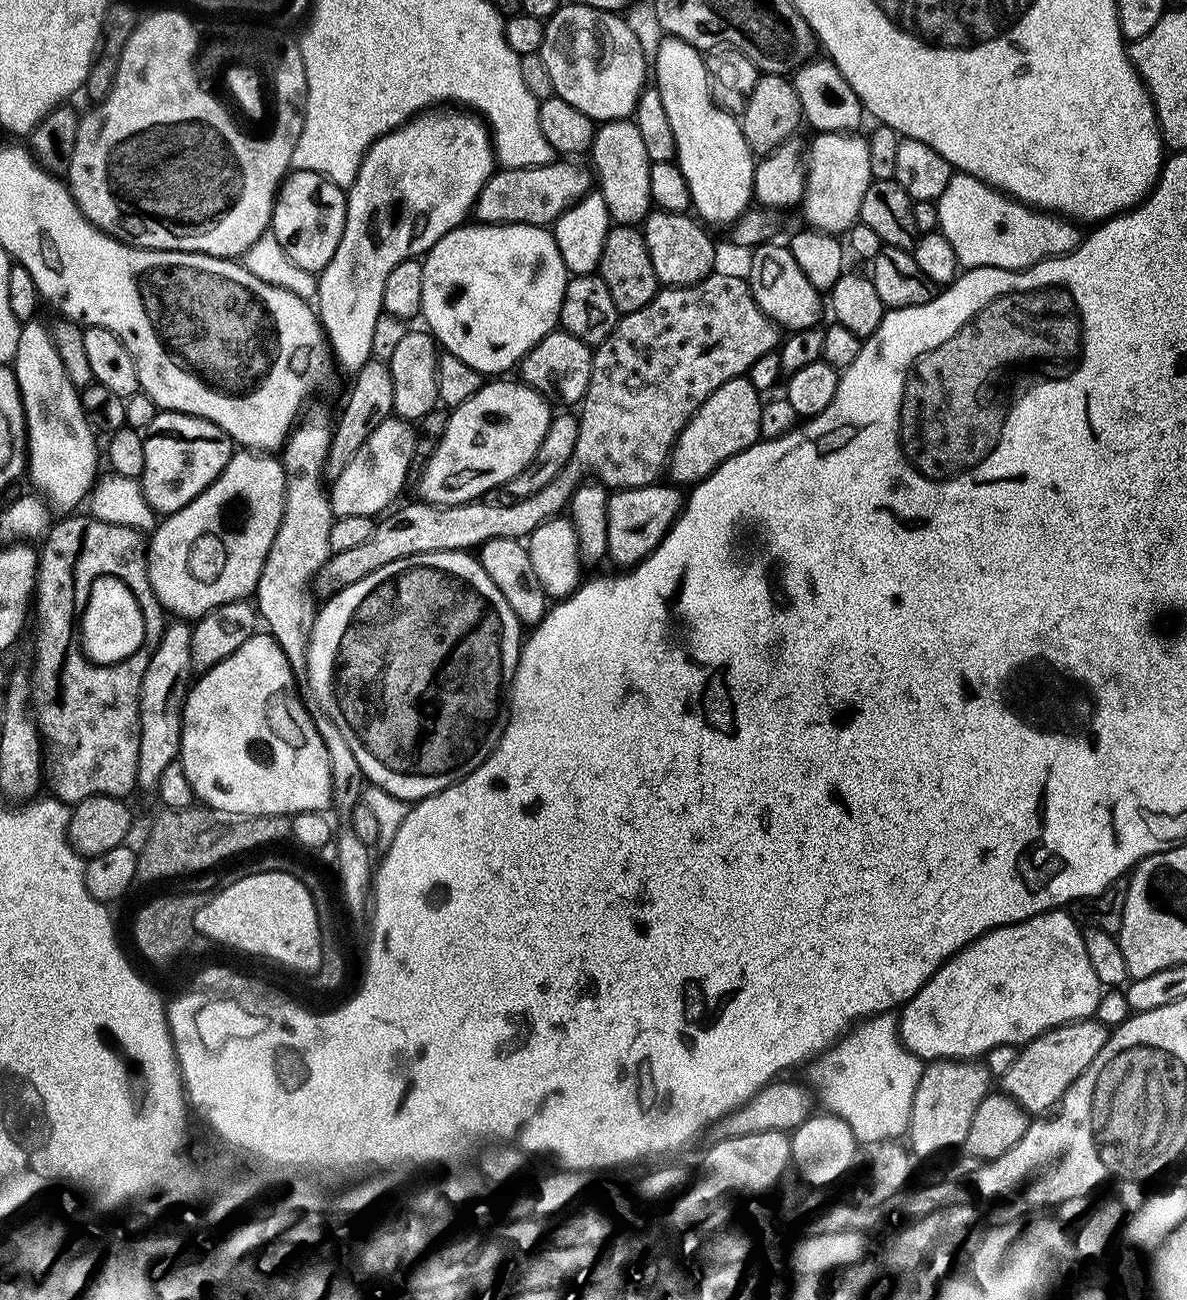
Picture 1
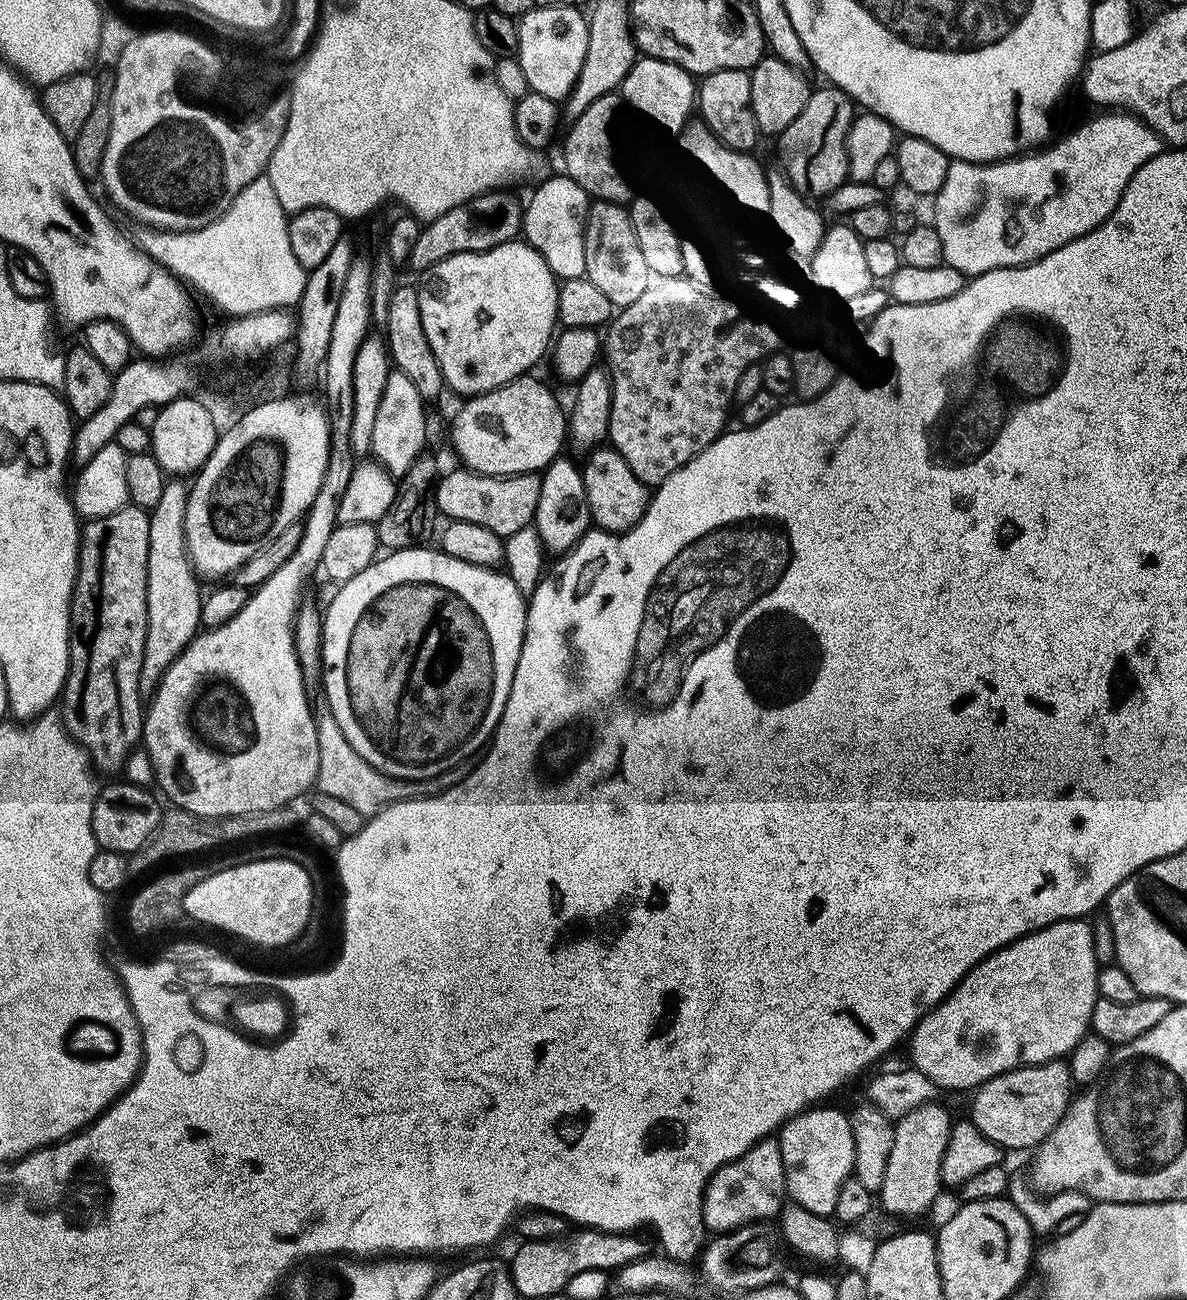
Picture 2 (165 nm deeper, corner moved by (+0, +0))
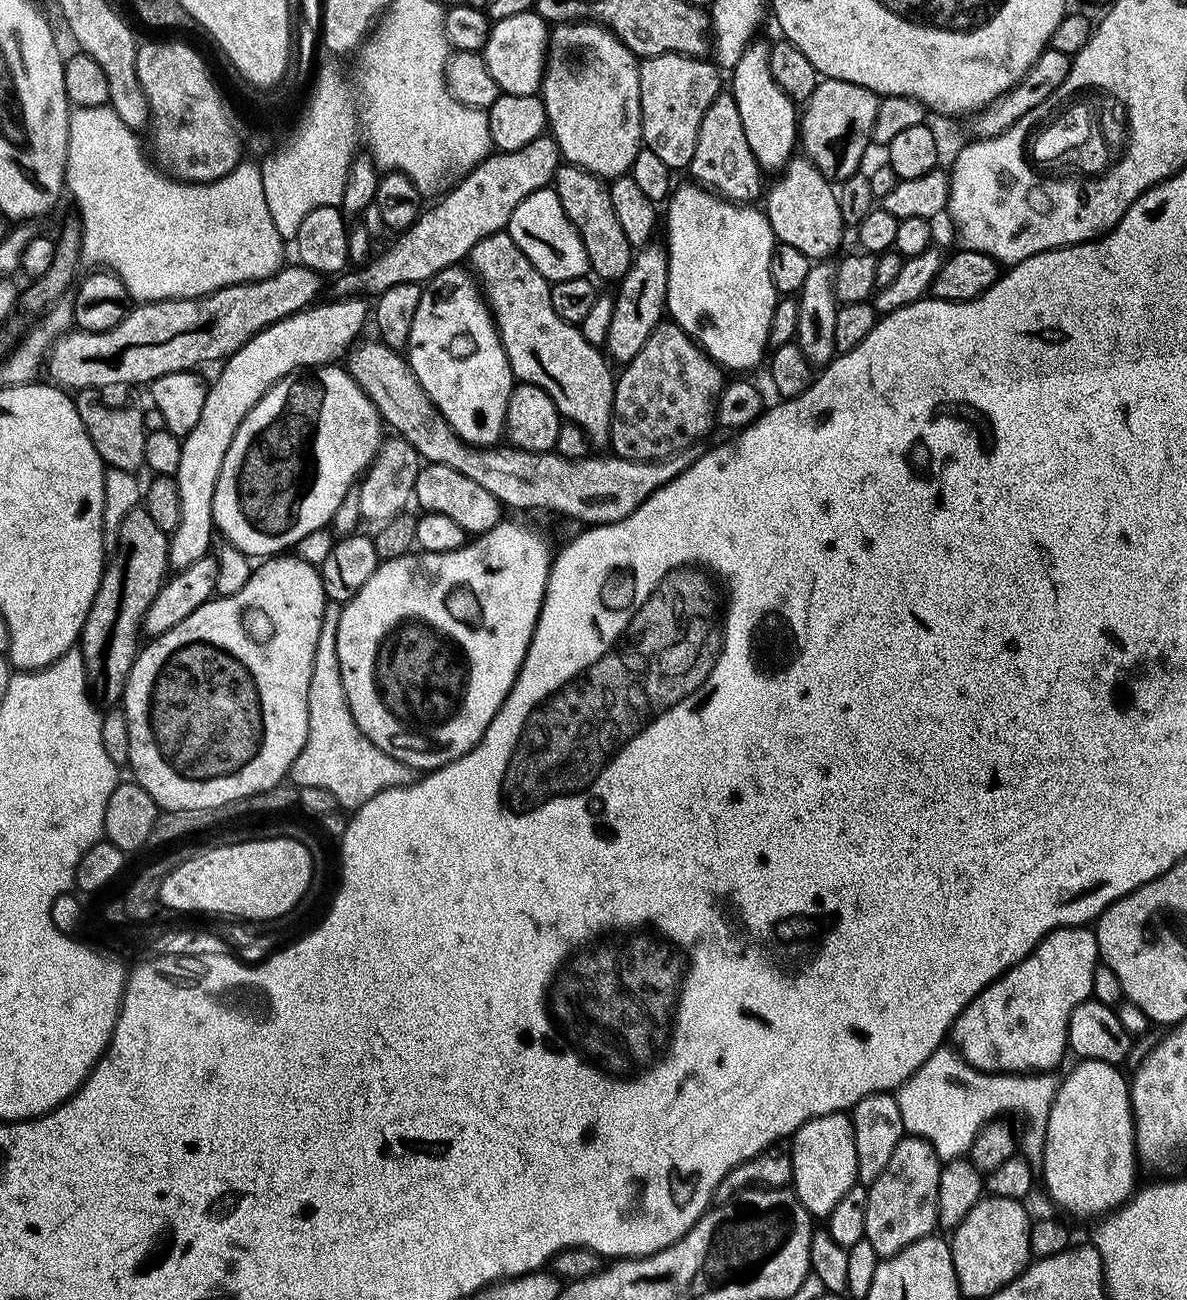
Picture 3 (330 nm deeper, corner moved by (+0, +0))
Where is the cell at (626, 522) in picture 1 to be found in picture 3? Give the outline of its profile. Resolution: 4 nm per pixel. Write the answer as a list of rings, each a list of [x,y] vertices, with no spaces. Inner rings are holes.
[[[503,230],[482,238],[471,250],[471,262],[471,271],[482,285],[482,295],[491,311],[492,319],[496,322],[496,329],[500,331],[500,341],[506,350],[513,377],[517,381],[546,390],[561,417],[577,424],[588,437],[589,445],[593,449],[607,449],[612,438],[612,407],[616,382],[614,371],[612,372],[613,365],[606,359],[605,353],[597,345],[586,342],[577,325],[567,324],[562,318],[558,318],[554,306],[550,306],[552,284],[532,265],[530,258],[522,254],[508,231]]]

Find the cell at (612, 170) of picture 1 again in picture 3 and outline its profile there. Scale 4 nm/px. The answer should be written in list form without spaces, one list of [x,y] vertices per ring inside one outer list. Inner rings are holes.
[[[560,22],[551,29],[548,38],[548,51],[544,62],[544,75],[540,82],[538,93],[544,102],[544,109],[548,115],[548,128],[550,135],[556,140],[560,148],[560,155],[567,163],[584,168],[587,172],[593,172],[601,178],[615,178],[631,173],[634,158],[642,147],[642,126],[640,125],[640,65],[638,57],[633,54],[627,46],[619,40],[609,28],[603,27],[595,22]]]

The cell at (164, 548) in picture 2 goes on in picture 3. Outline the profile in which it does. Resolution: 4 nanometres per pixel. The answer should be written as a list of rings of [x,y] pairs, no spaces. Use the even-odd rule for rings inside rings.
[[[350,295],[347,299],[332,300],[328,304],[320,302],[286,316],[267,325],[260,332],[253,333],[223,361],[224,369],[217,374],[216,381],[208,384],[206,403],[202,405],[198,426],[194,426],[194,430],[190,430],[180,441],[182,458],[174,477],[180,499],[180,517],[168,542],[168,563],[173,569],[179,570],[198,562],[209,555],[213,547],[214,490],[218,486],[222,458],[226,458],[226,450],[230,450],[230,442],[246,414],[254,410],[258,401],[291,372],[331,365],[357,343],[356,335],[363,330],[364,323],[370,320],[369,301],[367,304],[359,299],[364,298]]]

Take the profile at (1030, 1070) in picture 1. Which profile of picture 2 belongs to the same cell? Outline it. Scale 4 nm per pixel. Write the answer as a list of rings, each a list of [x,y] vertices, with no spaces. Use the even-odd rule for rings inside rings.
[[[1063,1059],[1046,1064],[1025,1064],[1022,1068],[998,1074],[975,1089],[970,1119],[1002,1150],[1035,1150],[1068,1113],[1068,1106],[1074,1099],[1072,1088],[1072,1070]]]

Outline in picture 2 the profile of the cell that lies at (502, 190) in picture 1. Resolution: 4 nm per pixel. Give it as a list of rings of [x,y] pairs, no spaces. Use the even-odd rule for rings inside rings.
[[[489,190],[471,203],[446,210],[446,214],[427,221],[420,229],[414,250],[408,255],[407,267],[424,274],[438,262],[459,252],[485,252],[517,239],[524,227],[524,208],[510,193],[500,191]]]

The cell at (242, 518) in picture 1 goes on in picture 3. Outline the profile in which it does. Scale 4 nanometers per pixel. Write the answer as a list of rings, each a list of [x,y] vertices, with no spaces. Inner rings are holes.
[[[321,366],[291,372],[285,380],[279,380],[271,390],[261,398],[246,414],[246,418],[238,426],[234,438],[230,442],[230,450],[226,450],[226,458],[222,458],[222,470],[218,474],[218,486],[214,490],[212,503],[212,522],[217,533],[225,536],[231,547],[244,553],[249,558],[271,558],[285,550],[291,549],[299,541],[314,530],[327,528],[332,523],[332,515],[341,505],[346,492],[361,479],[362,473],[376,458],[380,451],[386,432],[382,427],[380,412],[372,405],[372,399],[356,384],[356,380],[348,371],[340,366]]]

